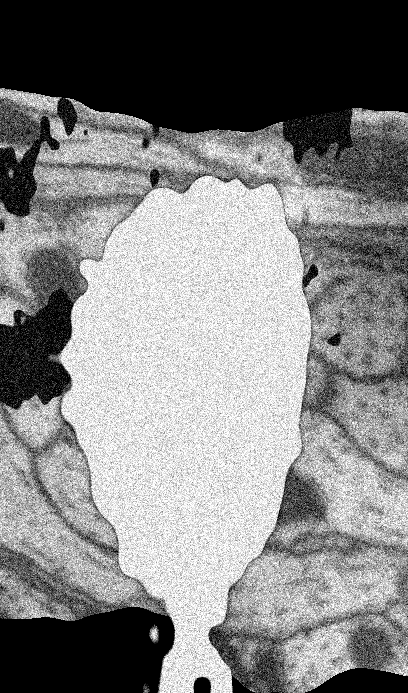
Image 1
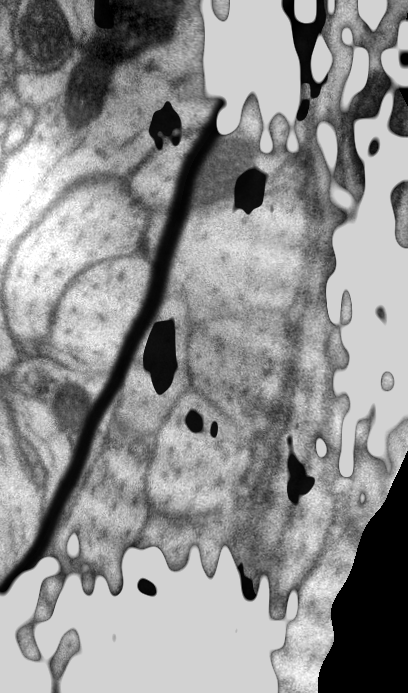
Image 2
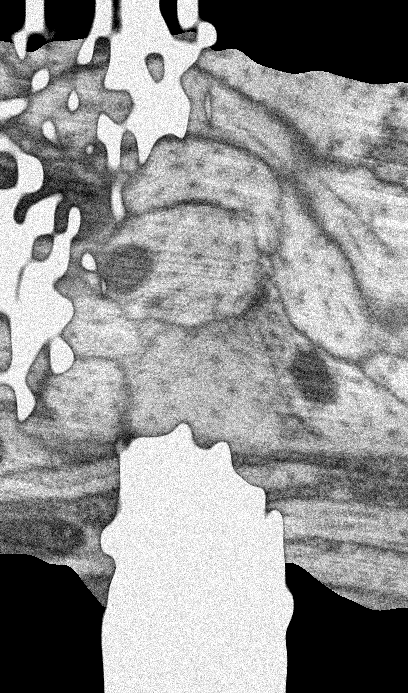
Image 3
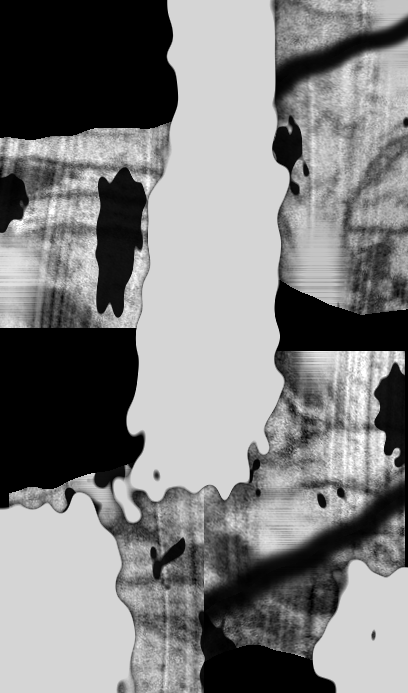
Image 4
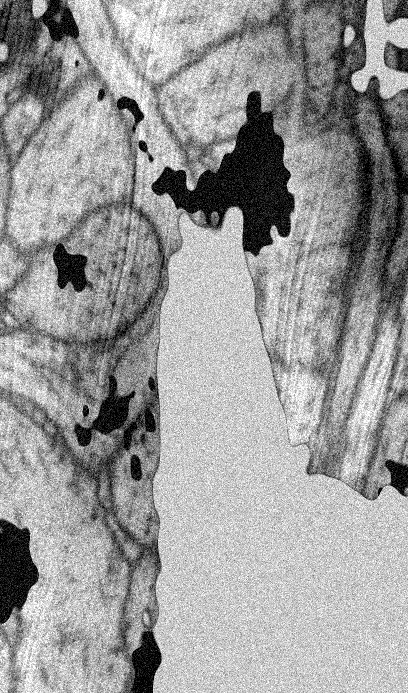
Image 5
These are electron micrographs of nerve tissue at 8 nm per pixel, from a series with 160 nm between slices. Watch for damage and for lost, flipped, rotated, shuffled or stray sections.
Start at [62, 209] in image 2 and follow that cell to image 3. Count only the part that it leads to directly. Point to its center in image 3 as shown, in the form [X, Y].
[220, 173]

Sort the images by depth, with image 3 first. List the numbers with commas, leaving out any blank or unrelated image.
3, 1, 2, 4, 5

